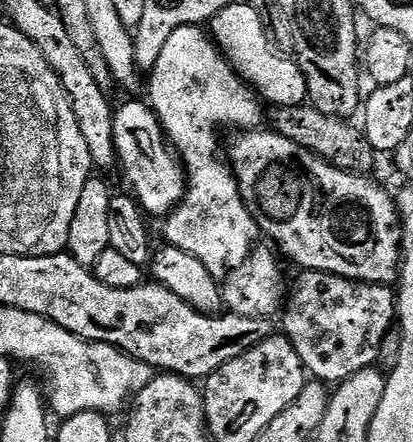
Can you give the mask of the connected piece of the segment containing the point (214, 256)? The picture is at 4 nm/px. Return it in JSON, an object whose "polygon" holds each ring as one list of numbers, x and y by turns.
{"polygon":[[184,26,175,32,171,32,171,40,167,40,167,44,163,44,163,53,159,55,159,60,155,60,155,68,151,71,147,78,147,101,152,106,157,118,161,121,161,126,165,129,165,136,169,139,170,146,173,147,178,158,181,159,182,166,185,167,185,176,187,185,185,187,185,198,175,209,164,219,165,225,165,239,164,241,170,246,179,248,183,252,187,252,187,256,195,256,195,260,199,260,203,264,203,268,207,268,207,272,211,272,211,276,215,276,218,280,225,280,230,277,235,270,241,266,244,267,248,263,250,254,258,245,257,238,259,239,259,231,257,222,251,216,251,212,247,208,247,204,243,204,243,196,239,192,239,184,233,176,233,168,229,165,228,161,223,157,223,142,221,146,221,130,233,130,232,132,248,132,250,130,258,129,263,122,263,110,261,114,261,106,263,102,260,97,255,93,252,86,245,82,233,71,228,60,225,59,224,54,217,48,217,43,213,41,208,33,204,34,204,29,201,26]]}

